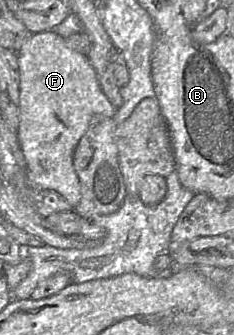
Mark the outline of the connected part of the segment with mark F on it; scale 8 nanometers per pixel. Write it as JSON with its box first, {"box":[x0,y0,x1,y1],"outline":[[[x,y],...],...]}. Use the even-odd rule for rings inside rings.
{"box":[17,32,118,207],"outline":[[[55,32],[33,33],[17,51],[20,75],[19,126],[17,137],[22,150],[26,178],[37,189],[54,190],[61,194],[72,207],[79,203],[80,182],[73,165],[73,154],[80,139],[87,132],[96,114],[114,117],[118,108],[108,100],[100,86],[97,72],[88,56],[70,48],[65,39]]]}

